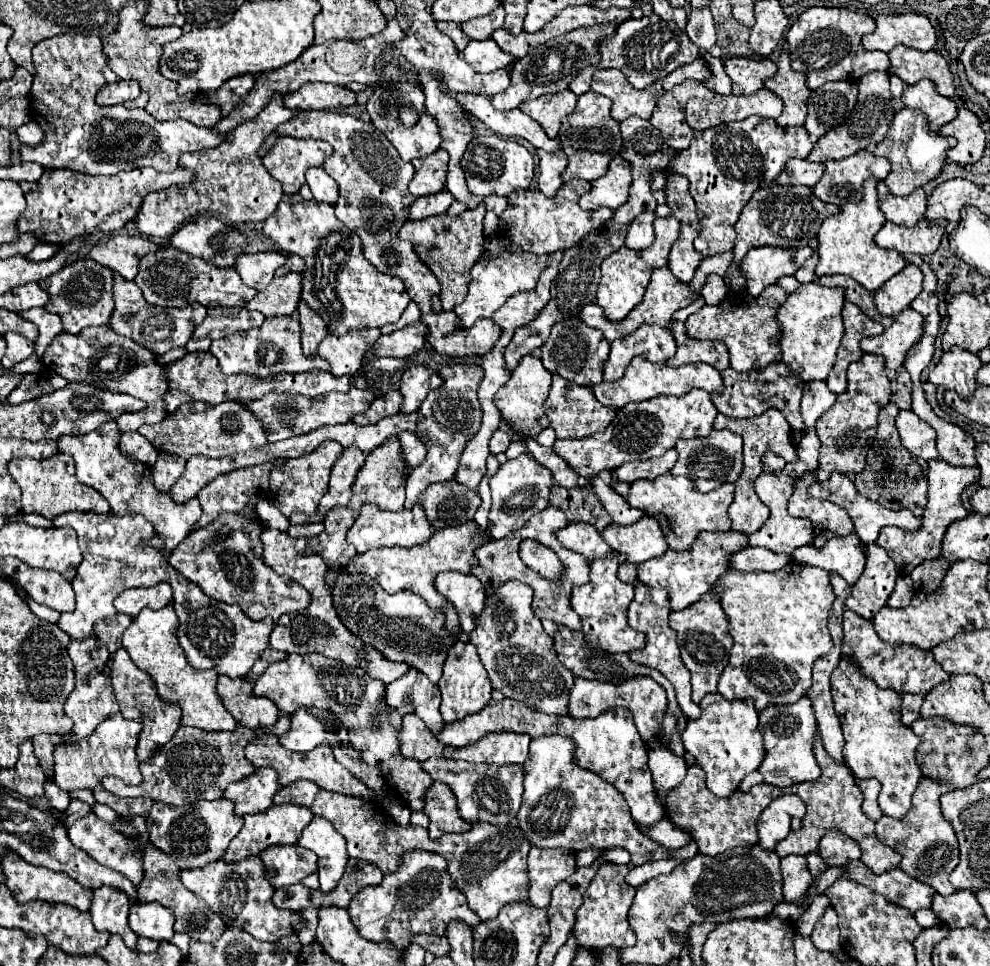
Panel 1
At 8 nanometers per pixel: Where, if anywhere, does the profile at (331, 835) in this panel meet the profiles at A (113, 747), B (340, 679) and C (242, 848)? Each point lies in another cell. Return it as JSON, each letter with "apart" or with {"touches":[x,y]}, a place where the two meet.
{"A":"apart","B":"apart","C":{"touches":[304,827]}}

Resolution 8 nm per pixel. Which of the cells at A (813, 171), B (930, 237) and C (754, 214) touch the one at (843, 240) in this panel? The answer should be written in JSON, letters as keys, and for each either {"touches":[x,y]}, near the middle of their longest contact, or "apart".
{"A":"apart","B":{"touches":[884,247]},"C":{"touches":[822,222]}}

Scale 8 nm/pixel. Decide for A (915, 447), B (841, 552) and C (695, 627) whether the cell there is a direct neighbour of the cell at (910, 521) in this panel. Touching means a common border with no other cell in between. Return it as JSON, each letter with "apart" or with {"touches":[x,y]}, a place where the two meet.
{"A":"apart","B":{"touches":[859,537]},"C":"apart"}

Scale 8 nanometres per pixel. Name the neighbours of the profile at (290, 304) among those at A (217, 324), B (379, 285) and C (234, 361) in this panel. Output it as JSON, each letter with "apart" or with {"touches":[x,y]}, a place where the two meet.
{"A":{"touches":[255,310]},"B":{"touches":[301,286]},"C":{"touches":[281,314]}}

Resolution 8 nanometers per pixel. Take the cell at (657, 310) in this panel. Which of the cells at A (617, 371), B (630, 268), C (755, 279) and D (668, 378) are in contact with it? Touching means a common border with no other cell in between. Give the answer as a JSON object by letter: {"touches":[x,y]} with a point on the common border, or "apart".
{"A":{"touches":[646,324]},"B":{"touches":[644,292]},"C":"apart","D":"apart"}

